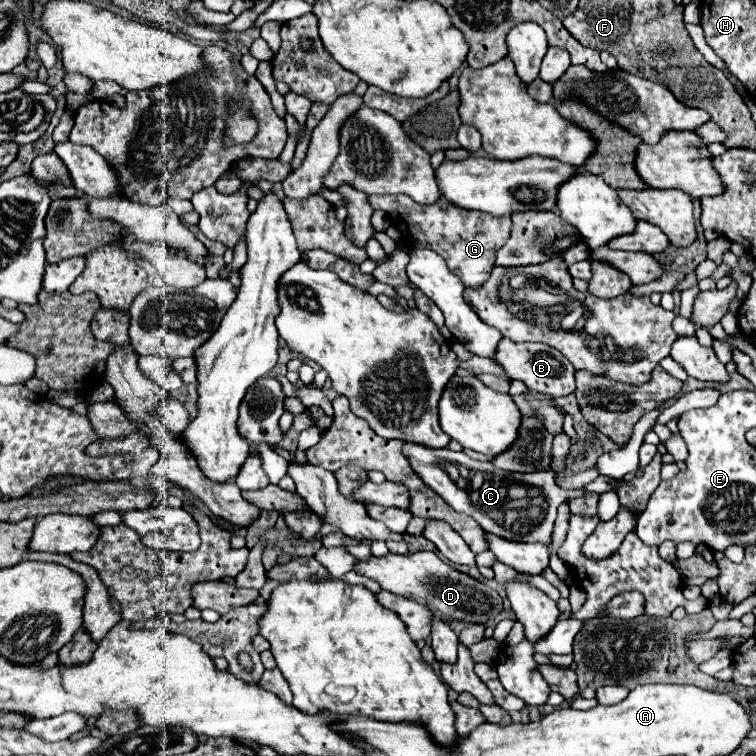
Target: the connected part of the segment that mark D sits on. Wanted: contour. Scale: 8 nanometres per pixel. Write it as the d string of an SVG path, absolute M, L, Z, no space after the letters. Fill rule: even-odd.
M417 551L411 555L393 555L369 557L367 561L357 561L353 567L355 573L365 575L381 585L381 589L395 595L413 599L433 611L435 617L443 621L465 621L465 623L489 623L499 611L503 611L503 601L497 591L489 589L481 581L455 571L451 565L443 563L431 551Z

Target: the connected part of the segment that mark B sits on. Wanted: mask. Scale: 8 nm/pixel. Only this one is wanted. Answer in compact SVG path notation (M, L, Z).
M505 337L497 349L497 361L501 363L501 367L507 371L507 375L511 379L523 381L531 391L551 395L553 399L571 395L575 391L573 365L569 365L569 361L557 349L553 349L545 343L515 343Z

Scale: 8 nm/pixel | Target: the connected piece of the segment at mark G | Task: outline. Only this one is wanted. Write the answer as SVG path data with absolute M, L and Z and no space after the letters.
M371 195L367 201L373 209L381 209L389 217L391 225L401 231L413 249L431 249L439 253L467 287L481 287L489 279L497 249L505 245L511 231L509 217L467 211L457 205L449 205L445 197L439 197L433 205L419 205L407 195Z

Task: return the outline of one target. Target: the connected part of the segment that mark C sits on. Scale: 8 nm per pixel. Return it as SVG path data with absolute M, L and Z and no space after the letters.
M405 443L403 453L407 455L415 473L439 493L455 511L473 517L487 533L519 543L551 543L551 533L557 517L557 507L563 501L579 497L577 491L563 491L555 483L553 471L537 473L513 473L497 469L491 463L475 461L465 453L451 449L429 449L425 445Z

